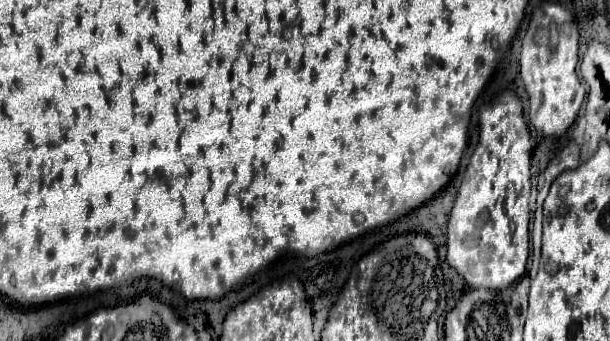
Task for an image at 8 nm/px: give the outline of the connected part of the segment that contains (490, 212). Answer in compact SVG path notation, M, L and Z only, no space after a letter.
M501 91L489 109L479 111L479 143L469 159L447 225L447 263L465 277L471 289L505 289L525 273L529 253L531 155L533 141L515 91Z

